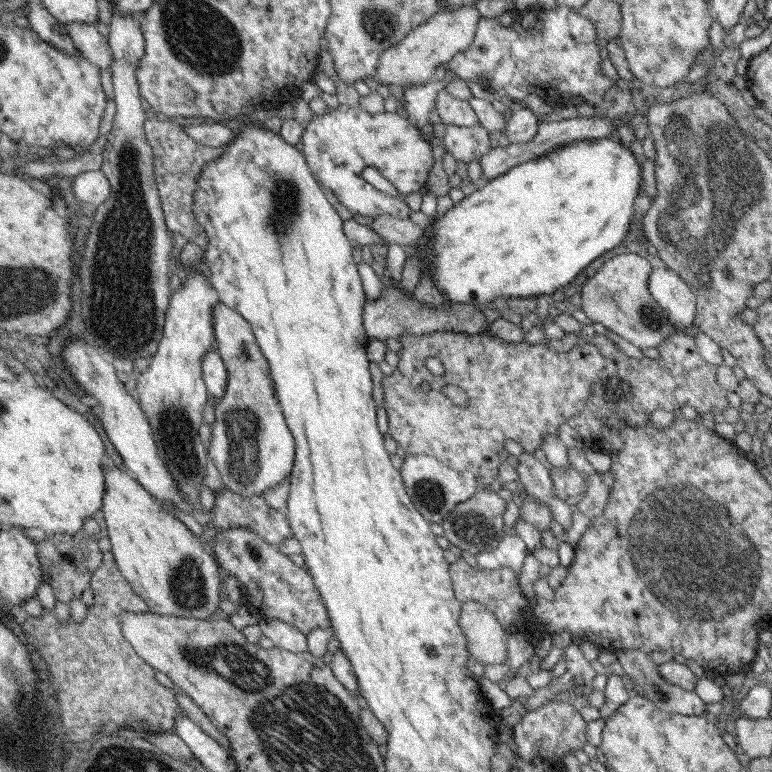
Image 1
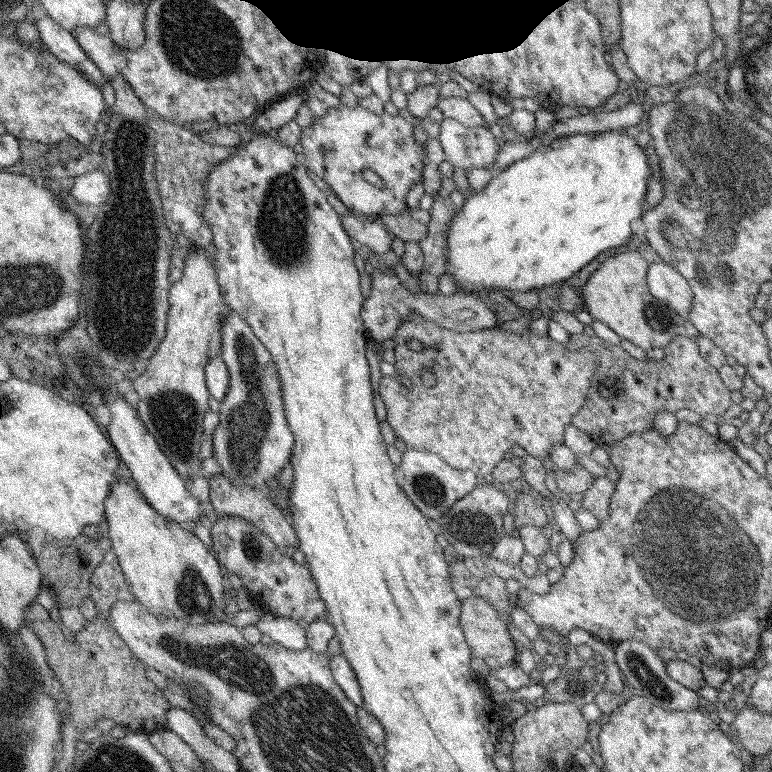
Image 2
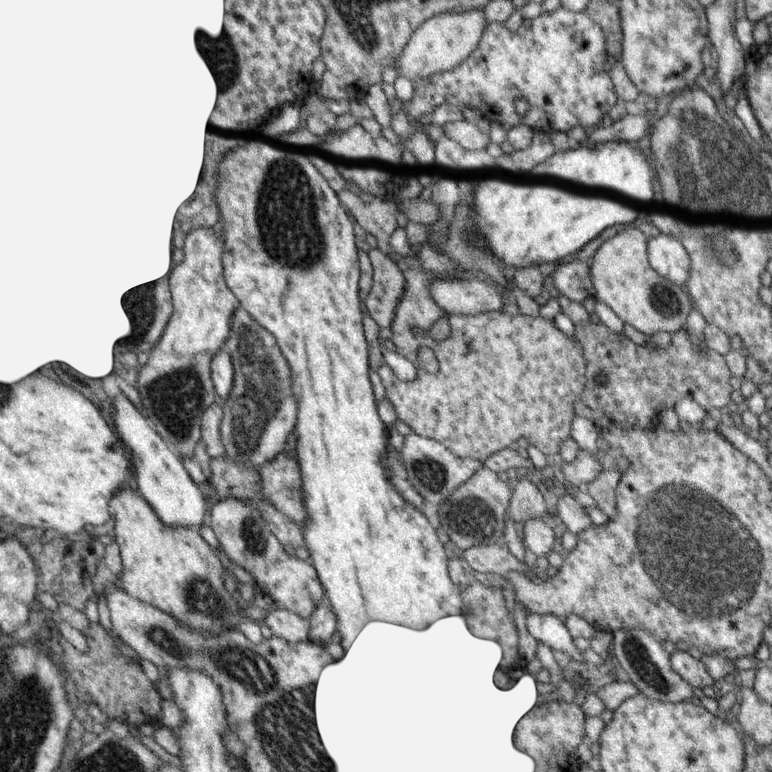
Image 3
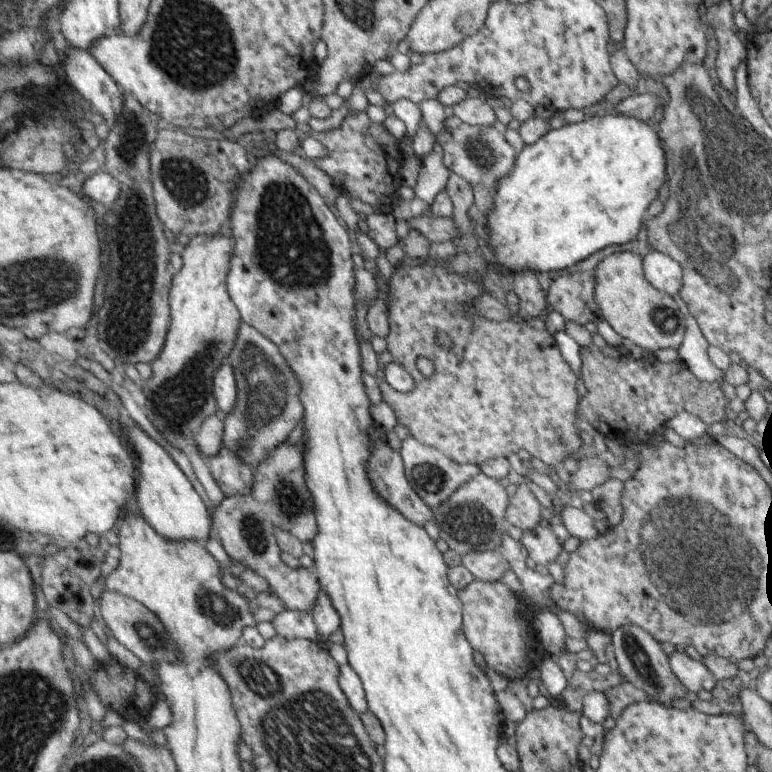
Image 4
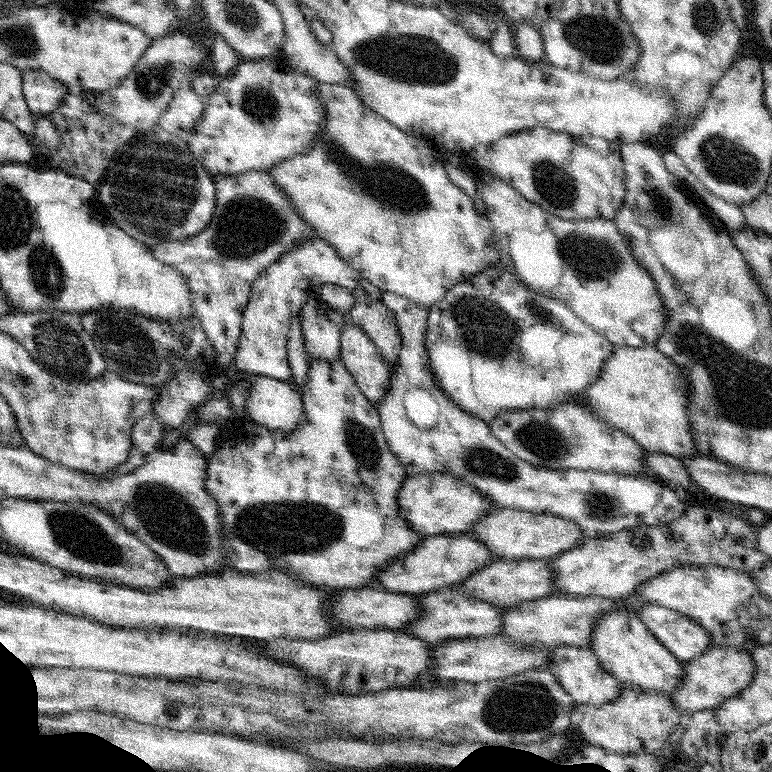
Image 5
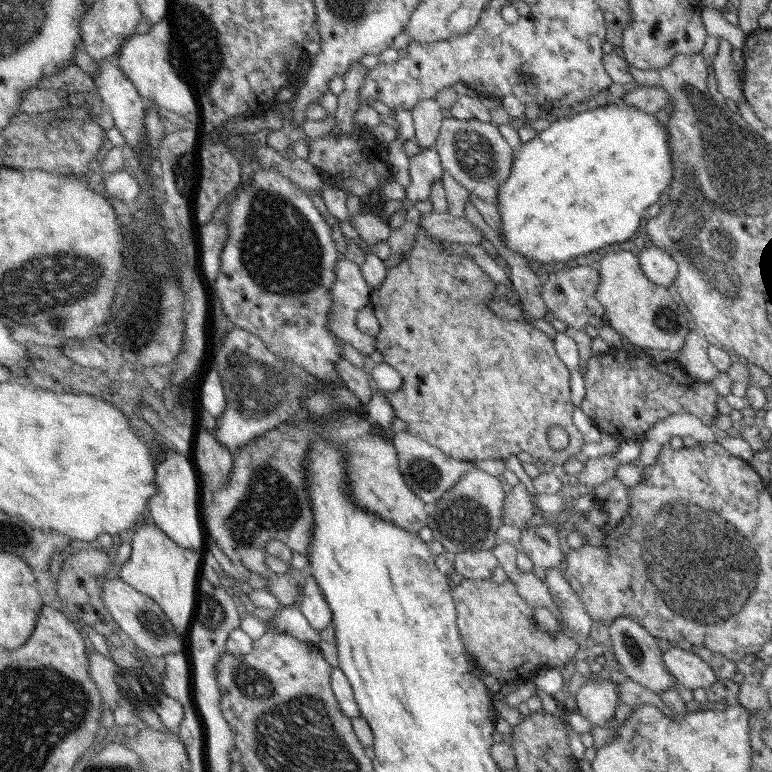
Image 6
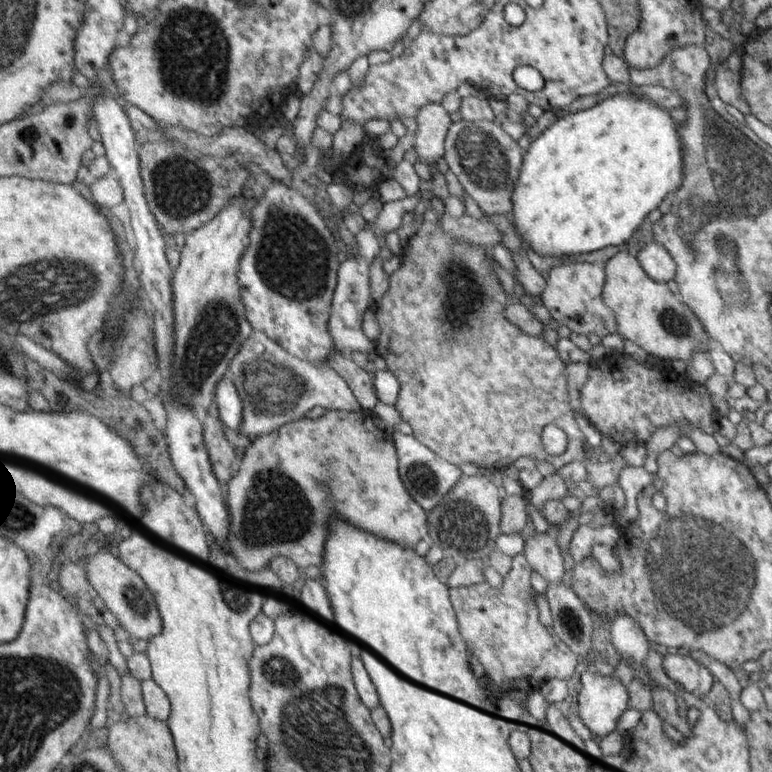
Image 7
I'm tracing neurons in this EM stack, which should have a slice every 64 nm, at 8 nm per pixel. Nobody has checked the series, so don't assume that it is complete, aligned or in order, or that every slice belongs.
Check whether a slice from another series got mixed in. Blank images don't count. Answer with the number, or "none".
5

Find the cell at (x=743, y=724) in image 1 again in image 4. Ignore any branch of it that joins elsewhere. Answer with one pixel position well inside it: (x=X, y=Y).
(x=760, y=722)

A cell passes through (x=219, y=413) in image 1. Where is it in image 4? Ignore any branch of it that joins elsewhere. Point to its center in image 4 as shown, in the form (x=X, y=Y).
(x=266, y=410)

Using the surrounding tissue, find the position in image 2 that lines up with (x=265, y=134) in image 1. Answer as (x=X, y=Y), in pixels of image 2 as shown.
(x=265, y=134)

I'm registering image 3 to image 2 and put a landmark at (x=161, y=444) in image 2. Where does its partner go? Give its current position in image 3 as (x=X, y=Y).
(x=162, y=436)

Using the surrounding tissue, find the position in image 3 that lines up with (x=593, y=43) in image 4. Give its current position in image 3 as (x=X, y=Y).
(x=591, y=58)

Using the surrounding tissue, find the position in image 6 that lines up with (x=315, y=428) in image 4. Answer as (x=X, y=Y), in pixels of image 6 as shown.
(x=304, y=429)

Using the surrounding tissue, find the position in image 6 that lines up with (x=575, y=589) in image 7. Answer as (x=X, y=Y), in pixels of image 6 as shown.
(x=575, y=580)

